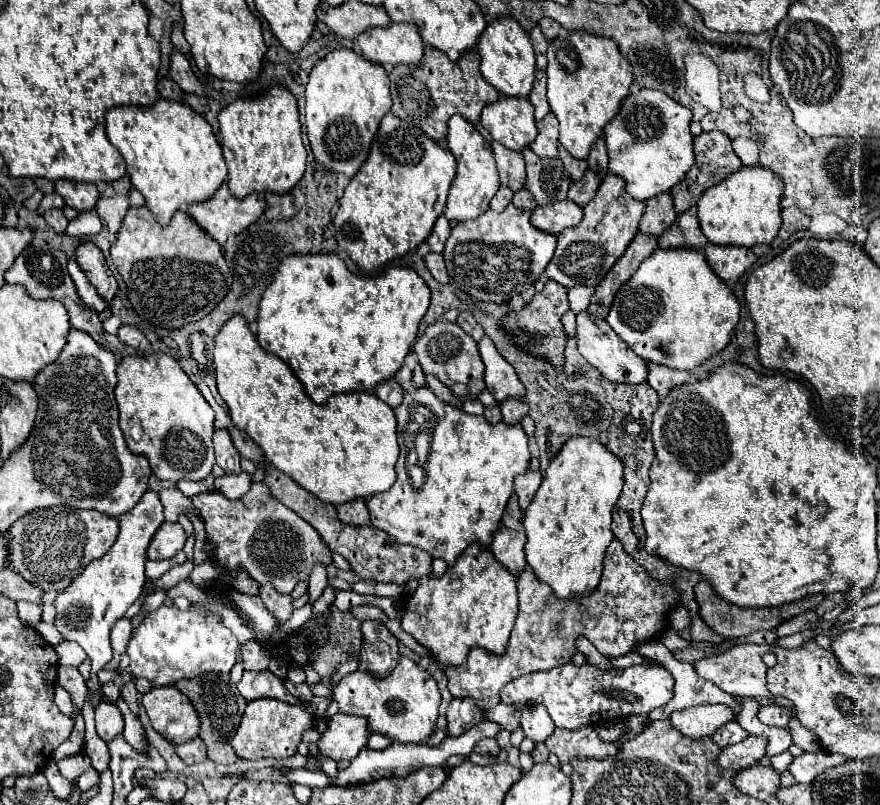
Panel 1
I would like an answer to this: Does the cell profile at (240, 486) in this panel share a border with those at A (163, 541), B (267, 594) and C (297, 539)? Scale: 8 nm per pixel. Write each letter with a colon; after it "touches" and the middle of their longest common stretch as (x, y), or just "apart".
A: apart
B: apart
C: touches (235, 498)

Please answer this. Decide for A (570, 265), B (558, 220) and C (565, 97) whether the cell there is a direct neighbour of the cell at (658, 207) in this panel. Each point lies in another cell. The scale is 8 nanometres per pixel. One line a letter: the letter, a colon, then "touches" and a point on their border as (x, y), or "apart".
A: touches (641, 216)
B: apart
C: apart

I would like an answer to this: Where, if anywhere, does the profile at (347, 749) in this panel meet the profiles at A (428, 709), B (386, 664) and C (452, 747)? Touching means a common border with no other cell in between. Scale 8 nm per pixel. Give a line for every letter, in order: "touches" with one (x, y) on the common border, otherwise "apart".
A: touches (358, 716)
B: apart
C: touches (358, 752)

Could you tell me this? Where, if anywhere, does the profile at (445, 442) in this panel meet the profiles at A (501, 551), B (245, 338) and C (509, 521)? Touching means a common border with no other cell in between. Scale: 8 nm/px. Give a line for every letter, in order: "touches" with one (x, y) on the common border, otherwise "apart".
A: touches (493, 537)
B: touches (396, 461)
C: touches (505, 508)

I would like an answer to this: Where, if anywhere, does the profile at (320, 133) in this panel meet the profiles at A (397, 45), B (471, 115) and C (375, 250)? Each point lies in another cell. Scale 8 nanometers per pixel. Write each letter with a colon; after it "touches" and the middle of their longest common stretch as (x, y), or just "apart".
A: touches (370, 60)
B: touches (389, 91)
C: touches (370, 144)

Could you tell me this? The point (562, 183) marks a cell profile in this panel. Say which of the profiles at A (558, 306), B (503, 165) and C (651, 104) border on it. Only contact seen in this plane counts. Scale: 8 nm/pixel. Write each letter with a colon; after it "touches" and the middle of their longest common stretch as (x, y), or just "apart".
A: apart
B: touches (525, 168)
C: apart

